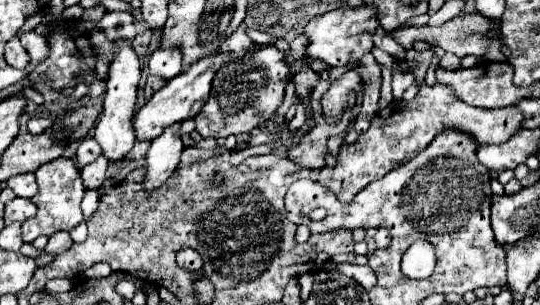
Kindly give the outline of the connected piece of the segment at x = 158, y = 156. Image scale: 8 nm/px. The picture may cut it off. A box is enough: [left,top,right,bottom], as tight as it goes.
[145,122,185,190]

